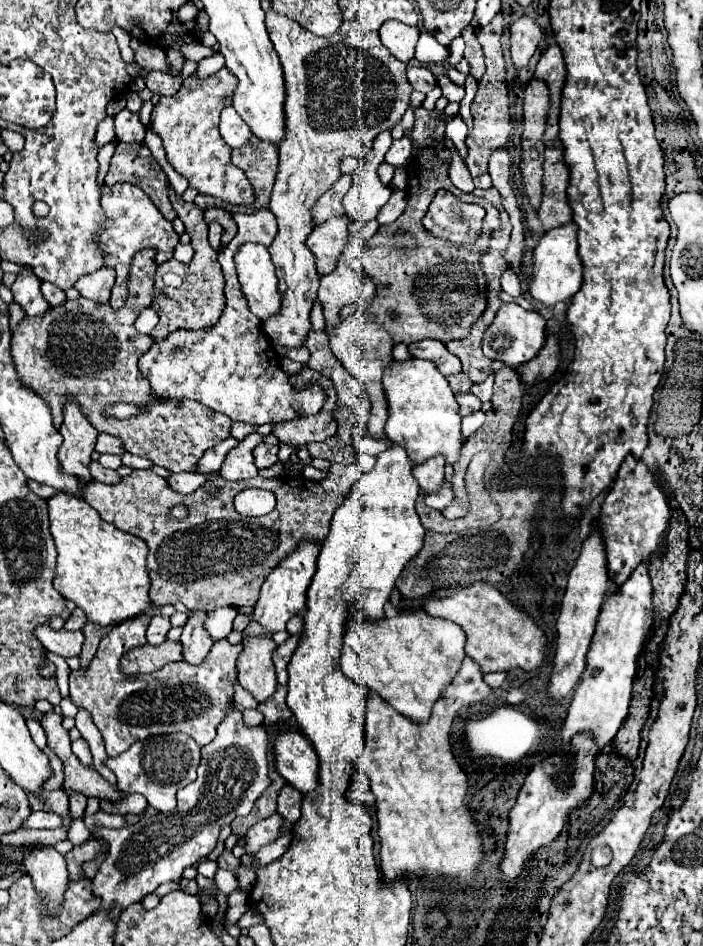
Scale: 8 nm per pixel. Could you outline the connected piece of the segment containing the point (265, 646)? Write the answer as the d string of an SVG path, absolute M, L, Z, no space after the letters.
M244 636L244 650L240 654L238 680L258 702L266 702L276 692L276 672L272 654L278 644L264 636Z

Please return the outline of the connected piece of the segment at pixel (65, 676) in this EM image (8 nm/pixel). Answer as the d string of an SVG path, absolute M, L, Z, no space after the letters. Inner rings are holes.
M47 652L47 656L51 662L56 665L57 668L57 682L60 693L63 697L69 696L69 675L70 668L65 660L61 656L58 656L52 652Z

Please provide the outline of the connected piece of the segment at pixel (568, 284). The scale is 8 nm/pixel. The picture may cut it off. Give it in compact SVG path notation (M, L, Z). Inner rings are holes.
M570 222L568 226L552 228L548 230L538 246L534 248L534 278L530 282L530 294L540 300L546 306L554 306L556 302L570 300L582 286L582 264L578 258L578 244L576 244L576 222Z

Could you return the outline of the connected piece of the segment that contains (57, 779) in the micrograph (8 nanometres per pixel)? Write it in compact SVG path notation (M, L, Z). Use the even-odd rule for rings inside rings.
M48 748L48 754L46 755L48 756L49 764L53 771L53 777L44 784L44 788L46 788L47 791L60 789L64 780L62 761L50 748ZM50 758L54 758L54 762L56 762L56 764L52 764L52 760L50 760ZM56 770L58 770L58 772L56 772Z

